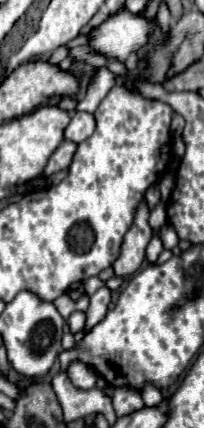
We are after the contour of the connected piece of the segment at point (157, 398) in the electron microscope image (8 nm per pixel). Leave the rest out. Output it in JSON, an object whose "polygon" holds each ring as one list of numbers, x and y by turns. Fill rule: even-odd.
{"polygon":[[146,385,146,387,142,389,142,399,144,399,146,407,158,407,158,405,162,403,162,393,160,393,156,387]]}

